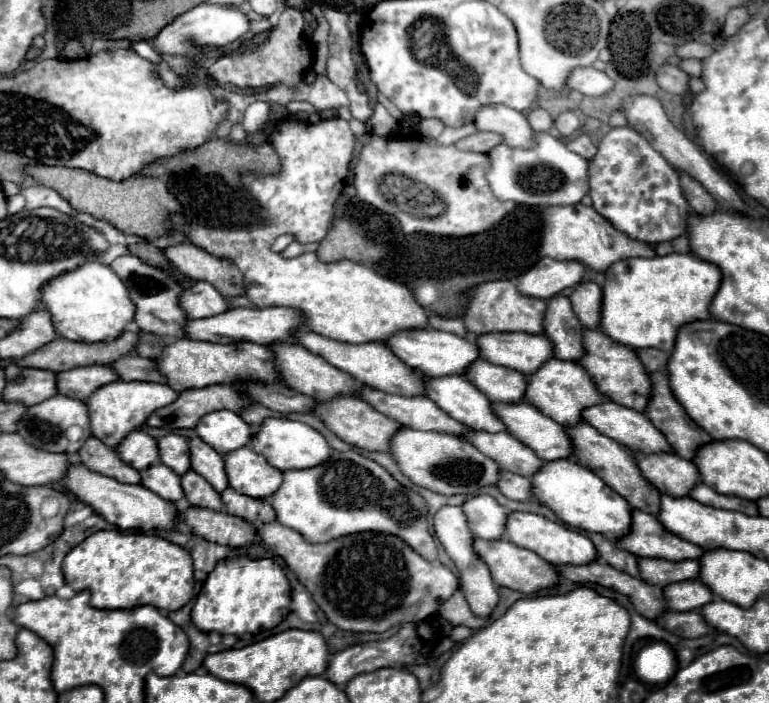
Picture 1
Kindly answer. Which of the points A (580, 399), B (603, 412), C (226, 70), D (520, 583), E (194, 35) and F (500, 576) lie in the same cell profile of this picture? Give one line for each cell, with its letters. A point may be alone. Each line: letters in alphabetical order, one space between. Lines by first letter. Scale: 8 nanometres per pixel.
A
B
C
D F
E

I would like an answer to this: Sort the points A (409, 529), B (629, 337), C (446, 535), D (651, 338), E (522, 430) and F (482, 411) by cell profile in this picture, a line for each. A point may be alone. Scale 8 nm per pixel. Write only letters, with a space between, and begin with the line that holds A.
A
B D
C
E
F

